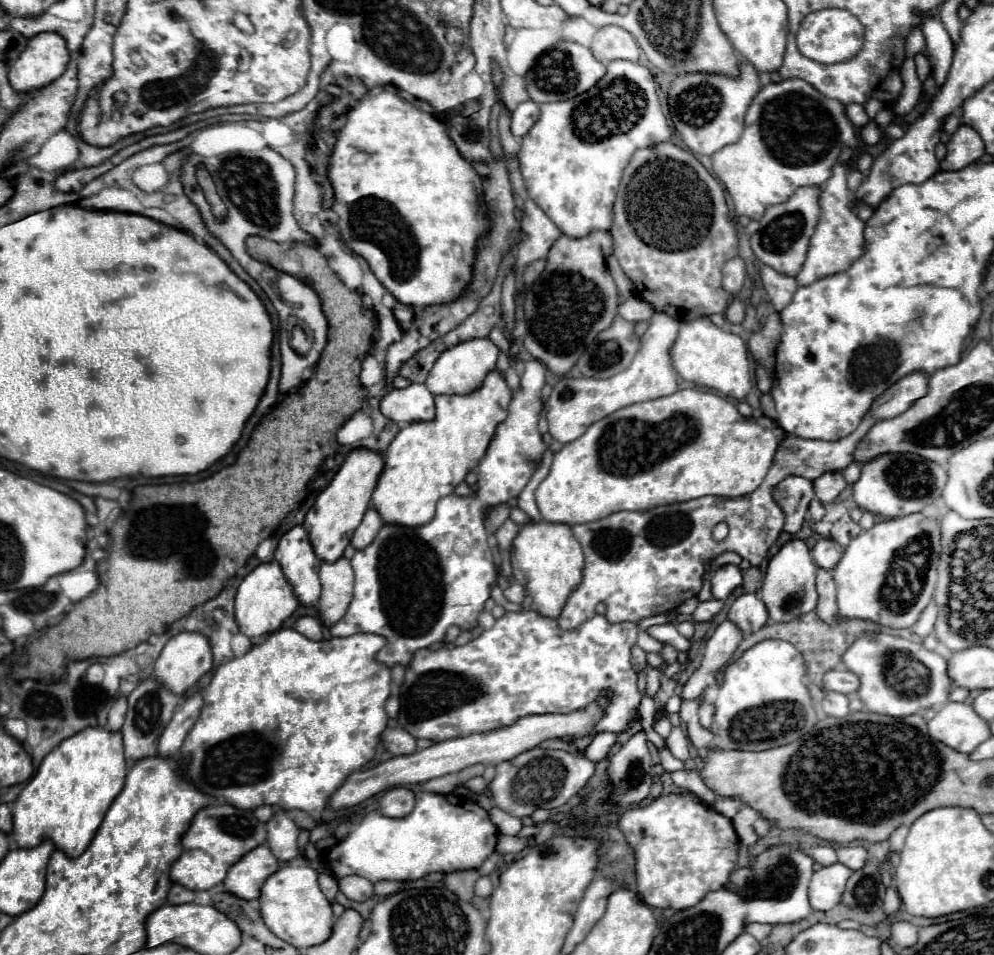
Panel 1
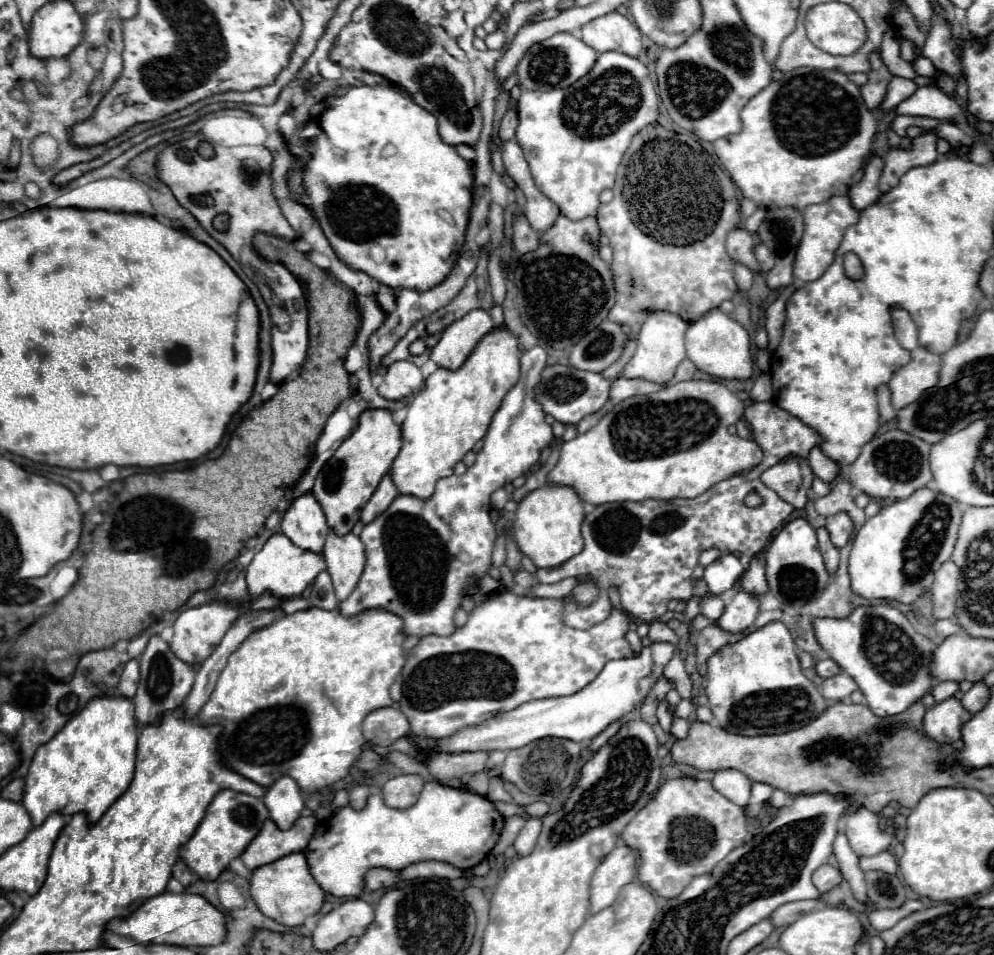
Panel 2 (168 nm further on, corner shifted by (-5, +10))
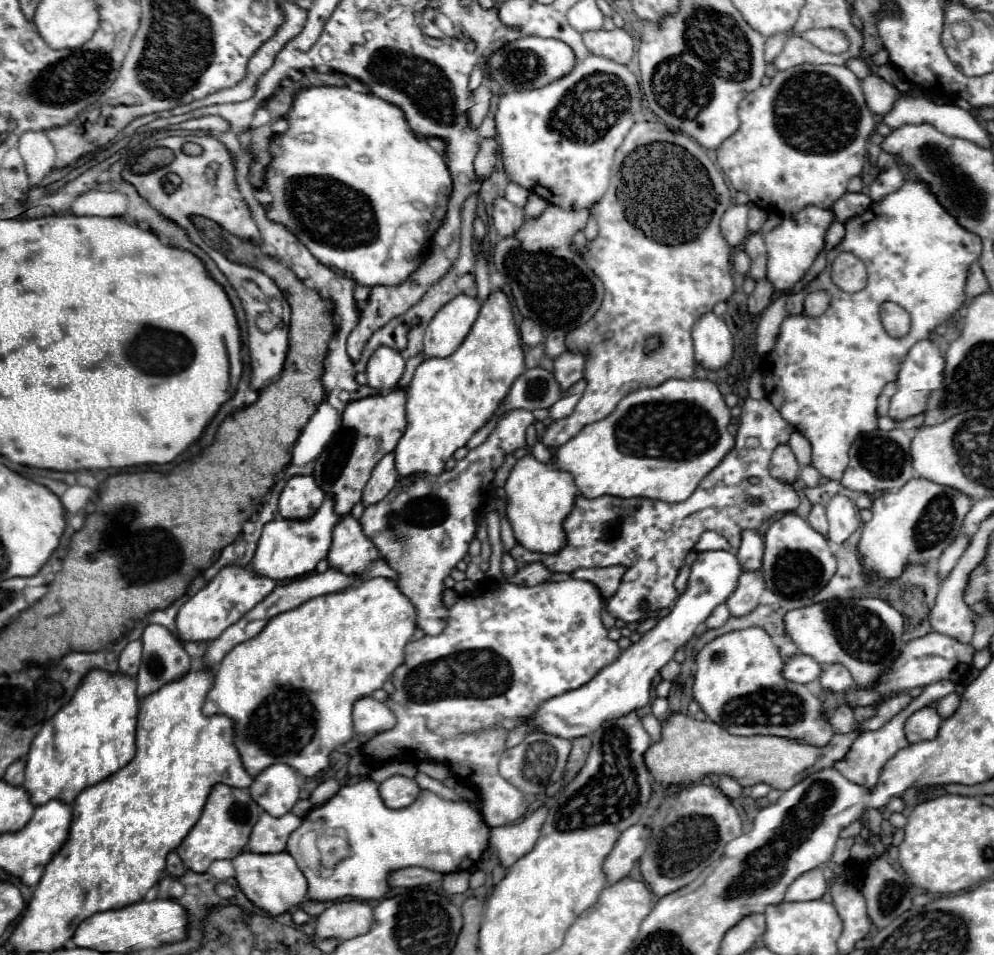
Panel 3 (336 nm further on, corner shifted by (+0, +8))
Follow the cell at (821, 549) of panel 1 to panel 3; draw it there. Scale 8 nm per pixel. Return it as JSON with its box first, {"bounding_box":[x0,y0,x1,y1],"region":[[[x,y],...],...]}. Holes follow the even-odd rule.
{"bounding_box":[827,495,859,545],"region":[[[835,495],[827,503],[827,519],[829,519],[827,537],[831,543],[837,545],[843,543],[859,527],[859,511],[855,503],[843,495]]]}

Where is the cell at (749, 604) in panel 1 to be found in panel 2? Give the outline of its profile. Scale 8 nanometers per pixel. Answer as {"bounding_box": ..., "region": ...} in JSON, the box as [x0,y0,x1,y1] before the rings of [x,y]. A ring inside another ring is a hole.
{"bounding_box":[742,553,768,595],"region":[[[762,553],[758,557],[752,559],[750,567],[746,569],[746,573],[742,575],[742,589],[750,595],[764,595],[768,593],[768,583],[766,583],[766,575],[764,575],[764,563],[762,563]]]}

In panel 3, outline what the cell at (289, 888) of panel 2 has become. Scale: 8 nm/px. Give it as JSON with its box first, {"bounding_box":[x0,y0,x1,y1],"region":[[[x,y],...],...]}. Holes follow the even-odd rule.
{"bounding_box":[233,851,307,915],"region":[[[241,851],[233,861],[235,867],[235,879],[239,889],[247,895],[251,903],[267,911],[269,915],[281,915],[289,911],[291,907],[299,905],[305,895],[307,895],[307,881],[305,875],[299,871],[295,859],[287,853],[251,853],[251,851]]]}

